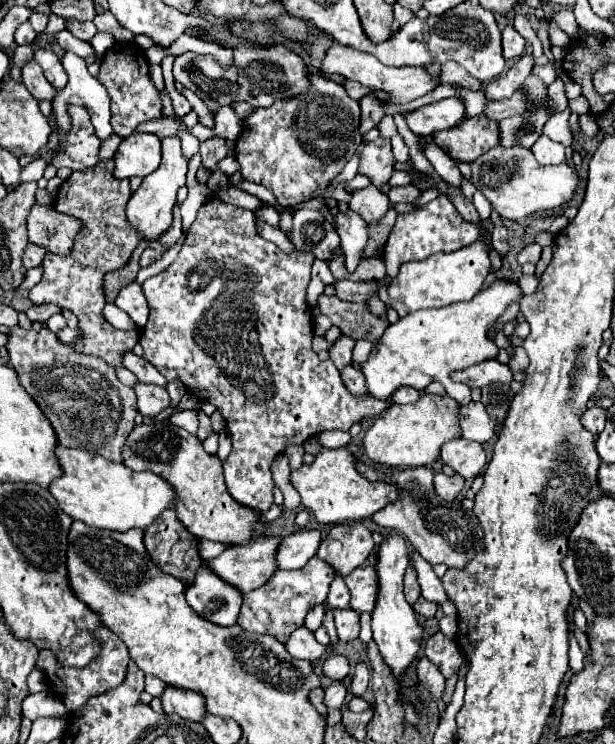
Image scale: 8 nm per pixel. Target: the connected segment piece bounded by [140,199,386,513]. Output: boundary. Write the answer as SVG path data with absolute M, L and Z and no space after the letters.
M212 199L208 203L204 203L198 211L196 221L192 223L192 227L188 229L188 235L184 239L184 245L176 257L176 261L162 271L160 275L154 275L150 279L144 281L144 295L148 299L150 305L150 317L148 323L144 325L144 333L140 337L140 345L144 347L144 359L148 363L152 363L168 381L172 379L182 379L184 385L192 387L192 393L202 399L202 401L210 401L212 405L218 407L218 411L222 413L222 417L226 419L226 429L232 435L232 451L228 455L228 459L224 461L224 475L226 475L226 487L230 491L230 495L246 505L252 507L256 511L268 511L270 505L274 503L272 499L272 489L274 489L274 481L272 481L272 471L270 465L274 461L276 455L284 453L288 445L298 443L302 445L308 437L318 435L322 431L350 431L352 423L360 421L362 417L370 415L378 415L386 409L386 401L378 401L374 397L354 397L352 393L348 393L340 371L336 369L336 365L332 361L320 361L318 355L312 351L312 339L314 339L314 329L312 329L312 311L310 305L306 303L306 289L310 283L310 267L312 267L314 255L304 255L302 251L294 251L294 253L284 253L282 249L278 249L274 243L262 239L256 231L256 215L254 211L246 211L246 209L224 203L220 199Z

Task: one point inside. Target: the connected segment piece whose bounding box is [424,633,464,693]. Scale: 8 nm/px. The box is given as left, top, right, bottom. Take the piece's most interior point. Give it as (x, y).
(446, 653)

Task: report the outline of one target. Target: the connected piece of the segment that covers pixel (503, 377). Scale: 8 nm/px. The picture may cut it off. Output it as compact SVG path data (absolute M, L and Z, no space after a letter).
M490 359L488 363L480 363L480 367L468 367L468 371L456 371L456 375L452 375L454 381L458 383L466 383L468 387L486 387L490 383L502 383L502 385L510 385L514 381L512 371L508 365L502 365L496 359Z

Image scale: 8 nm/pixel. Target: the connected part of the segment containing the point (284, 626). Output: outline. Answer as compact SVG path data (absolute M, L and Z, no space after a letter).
M312 557L302 569L276 571L266 585L244 595L244 603L238 615L238 625L248 631L270 633L282 643L286 643L292 631L304 625L306 613L326 599L328 587L334 577L336 577L336 571L318 557Z

